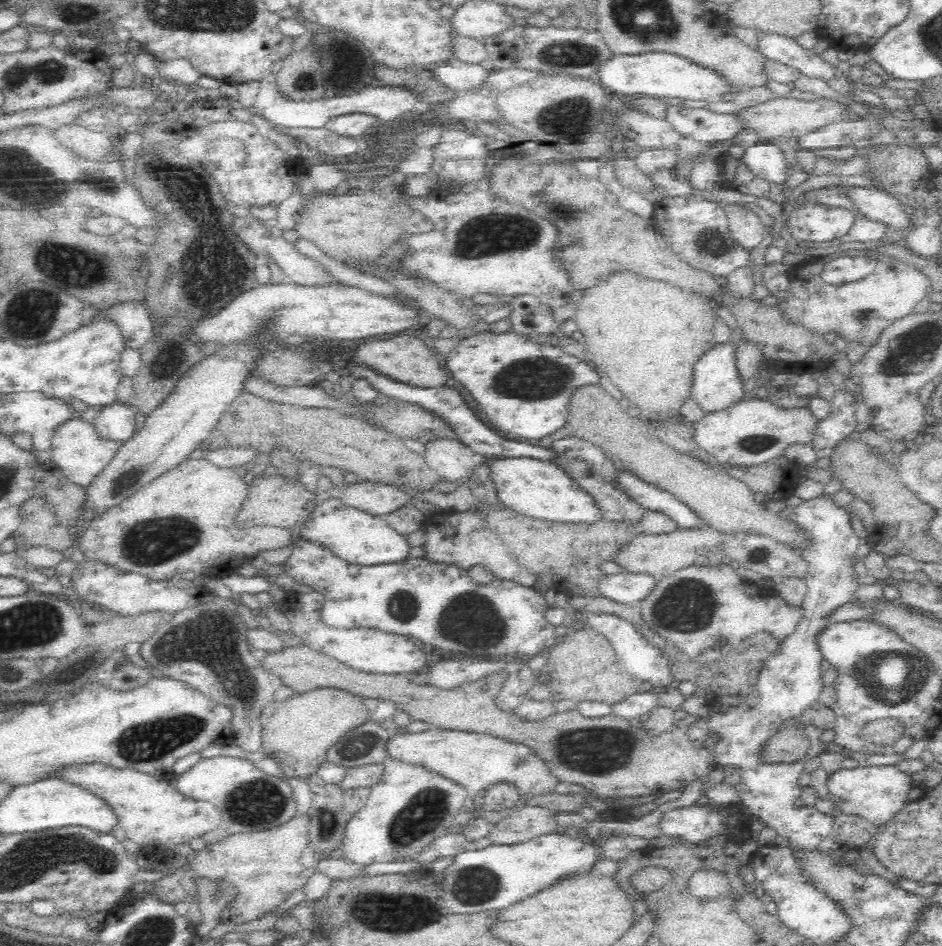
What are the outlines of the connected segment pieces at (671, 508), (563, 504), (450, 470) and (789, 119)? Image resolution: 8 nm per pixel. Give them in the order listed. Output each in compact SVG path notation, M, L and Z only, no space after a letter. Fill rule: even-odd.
M628 469L615 470L610 479L611 486L623 492L630 500L637 502L647 512L662 514L670 518L679 528L698 526L700 522L669 492L642 480Z
M504 459L496 462L482 460L491 469L491 482L502 503L512 508L536 516L540 520L562 520L576 525L592 525L604 519L604 512L593 493L582 488L573 476L551 462L530 459Z
M436 435L424 443L426 462L451 482L466 481L473 476L478 458L458 436Z
M774 95L772 100L745 108L738 112L737 116L746 118L749 121L748 128L758 131L763 140L765 136L769 139L778 136L792 138L802 133L818 130L828 124L840 124L840 122L851 120L850 108L846 102L840 102L836 98L826 98L826 96L816 96L814 100L809 100L807 97L794 99L790 96L780 98Z

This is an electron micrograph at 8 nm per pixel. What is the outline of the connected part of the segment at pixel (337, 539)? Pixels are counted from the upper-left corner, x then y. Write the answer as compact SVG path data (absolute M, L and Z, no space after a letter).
M338 494L316 507L316 512L302 524L300 535L305 540L320 542L323 546L326 544L335 556L362 566L402 563L410 558L412 552L407 536L393 530L386 518L346 506Z

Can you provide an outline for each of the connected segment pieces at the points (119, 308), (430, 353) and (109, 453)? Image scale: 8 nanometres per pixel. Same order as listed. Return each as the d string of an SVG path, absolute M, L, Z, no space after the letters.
M138 301L124 302L106 309L118 319L126 346L135 349L152 336L150 318L147 317L144 307L138 304Z
M396 336L392 340L378 340L378 342L358 342L354 346L362 346L354 350L354 355L364 363L393 376L394 379L422 388L441 387L452 377L444 364L443 357L434 349L430 349L424 340L412 336Z
M77 417L58 428L54 434L50 448L51 459L74 484L90 486L114 458L121 444L122 441L101 437L90 423Z

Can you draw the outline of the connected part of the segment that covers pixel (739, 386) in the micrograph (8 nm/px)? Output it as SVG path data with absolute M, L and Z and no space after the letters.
M731 342L718 343L716 348L712 348L706 356L702 356L702 360L696 364L694 372L693 398L697 404L700 404L700 408L704 413L728 408L731 404L742 400L744 394L746 394L746 390L744 390L746 379L738 371L735 347Z

